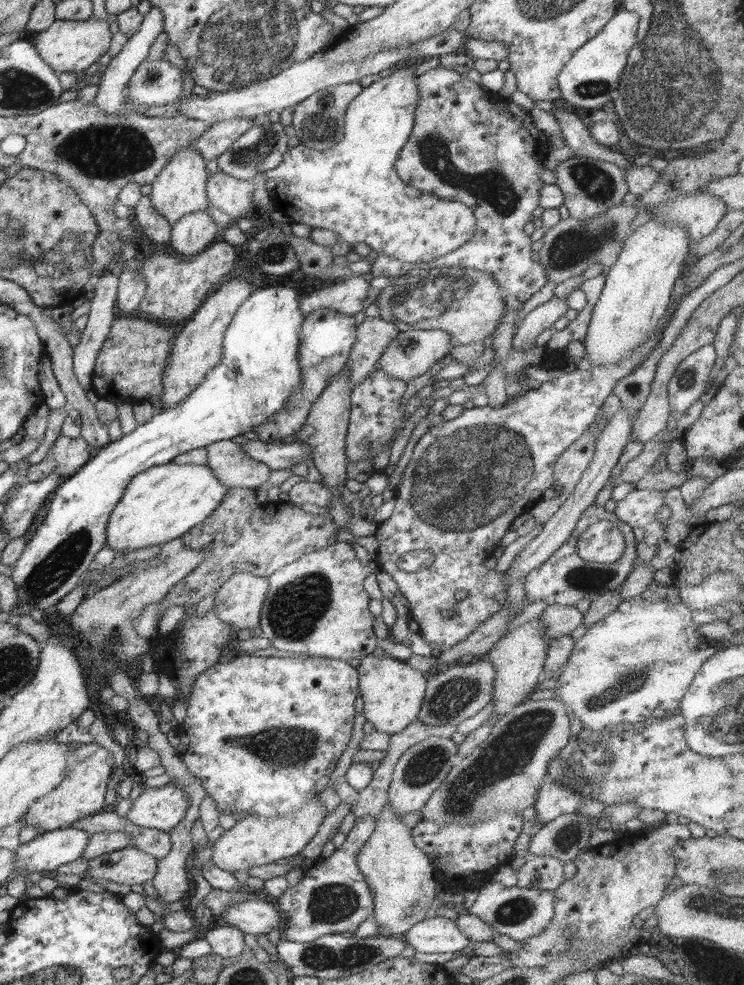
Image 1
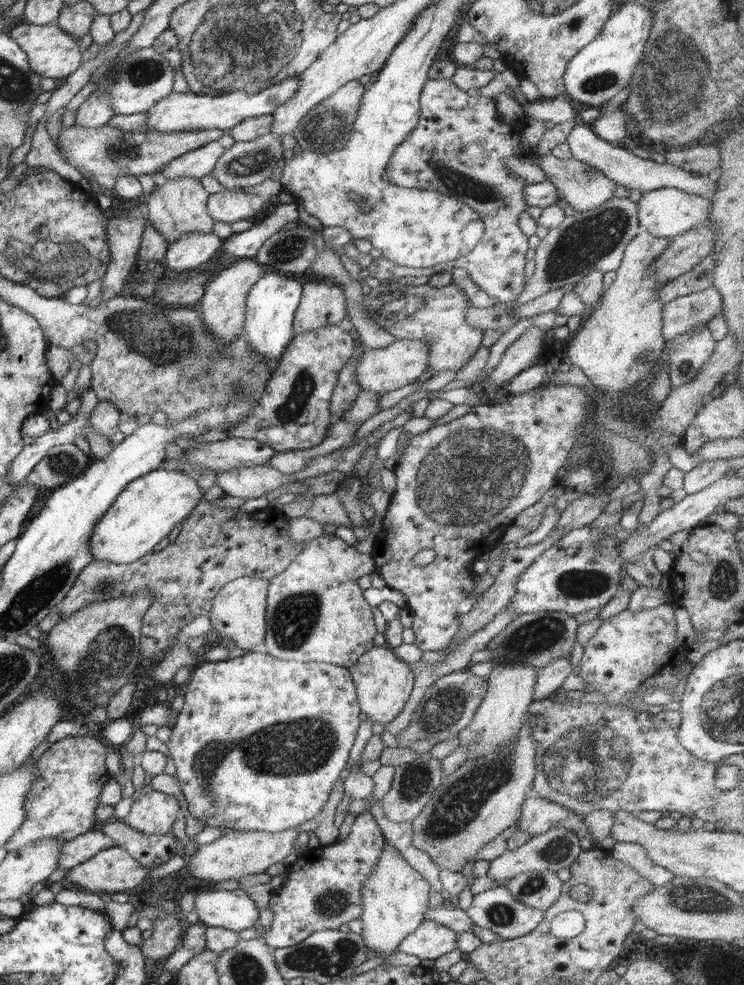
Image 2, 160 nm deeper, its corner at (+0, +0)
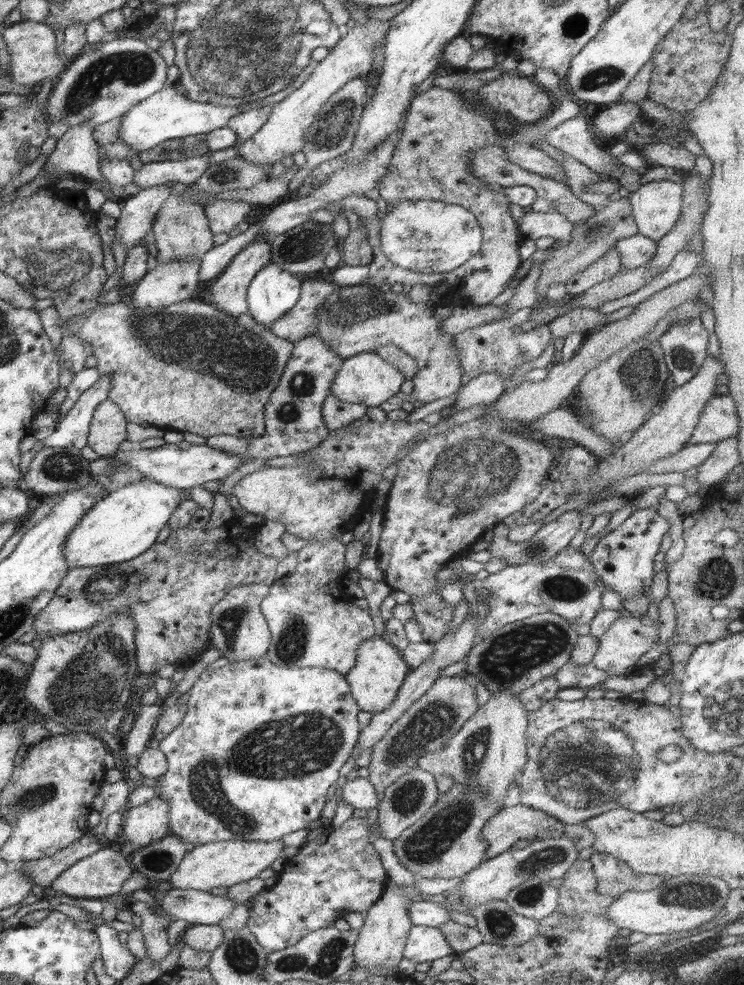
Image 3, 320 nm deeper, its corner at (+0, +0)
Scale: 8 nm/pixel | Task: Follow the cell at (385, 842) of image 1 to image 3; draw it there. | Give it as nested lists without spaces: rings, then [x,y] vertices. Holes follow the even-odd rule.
[[[390,879],[385,883],[385,889],[383,890],[383,895],[365,912],[365,919],[363,926],[358,930],[359,937],[354,945],[354,960],[356,968],[392,968],[397,966],[397,964],[403,958],[403,950],[405,949],[406,937],[410,927],[413,925],[410,922],[410,917],[407,915],[407,910],[409,909],[409,904],[412,902],[407,895],[403,895],[400,889],[402,885],[397,885]]]

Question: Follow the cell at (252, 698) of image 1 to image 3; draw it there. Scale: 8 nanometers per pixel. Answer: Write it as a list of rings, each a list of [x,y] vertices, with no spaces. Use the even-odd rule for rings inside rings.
[[[266,656],[249,658],[240,662],[229,662],[215,670],[204,669],[198,681],[188,692],[190,700],[186,702],[188,710],[180,726],[176,727],[166,738],[160,741],[159,749],[165,754],[168,770],[159,777],[161,792],[159,797],[168,803],[168,822],[171,834],[179,837],[184,843],[194,846],[221,841],[278,841],[310,822],[320,819],[325,803],[335,790],[335,783],[340,774],[338,771],[355,750],[362,725],[358,722],[359,707],[351,694],[351,686],[344,674],[326,668],[284,668],[272,664]]]

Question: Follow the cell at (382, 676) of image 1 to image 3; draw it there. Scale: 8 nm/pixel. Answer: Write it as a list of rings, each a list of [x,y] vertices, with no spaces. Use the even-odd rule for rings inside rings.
[[[377,636],[364,640],[356,649],[356,664],[348,671],[348,674],[345,674],[359,711],[378,714],[388,710],[390,704],[396,700],[408,670],[410,665],[402,658],[401,651],[392,644]]]

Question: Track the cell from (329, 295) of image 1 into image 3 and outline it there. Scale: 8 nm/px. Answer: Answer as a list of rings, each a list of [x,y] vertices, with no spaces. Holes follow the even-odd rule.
[[[324,280],[304,281],[301,283],[298,302],[277,321],[274,321],[269,326],[269,330],[276,336],[293,343],[314,334],[317,325],[315,312],[335,288],[335,283]]]

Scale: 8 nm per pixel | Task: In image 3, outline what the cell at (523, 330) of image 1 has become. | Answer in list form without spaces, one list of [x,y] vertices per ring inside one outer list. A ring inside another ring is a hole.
[[[481,374],[461,387],[453,405],[446,411],[453,414],[465,408],[491,405],[503,395],[505,388],[503,378],[499,374]]]

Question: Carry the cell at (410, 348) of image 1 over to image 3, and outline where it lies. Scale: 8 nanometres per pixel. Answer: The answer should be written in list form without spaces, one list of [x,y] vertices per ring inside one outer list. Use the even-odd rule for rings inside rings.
[[[364,352],[344,359],[344,366],[332,379],[330,393],[342,402],[375,407],[390,400],[392,396],[400,392],[400,386],[404,381],[405,376],[394,365],[386,362],[376,352]]]

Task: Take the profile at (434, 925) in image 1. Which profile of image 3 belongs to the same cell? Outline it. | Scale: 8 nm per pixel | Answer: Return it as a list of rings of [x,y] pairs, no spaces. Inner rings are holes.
[[[412,925],[406,937],[403,957],[418,964],[438,960],[454,952],[438,927]]]

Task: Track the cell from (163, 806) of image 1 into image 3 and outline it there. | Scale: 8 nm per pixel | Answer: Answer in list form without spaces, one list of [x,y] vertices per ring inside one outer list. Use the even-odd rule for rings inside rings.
[[[157,796],[142,805],[129,805],[121,825],[123,839],[132,846],[132,850],[146,847],[171,834],[168,811],[168,803]]]

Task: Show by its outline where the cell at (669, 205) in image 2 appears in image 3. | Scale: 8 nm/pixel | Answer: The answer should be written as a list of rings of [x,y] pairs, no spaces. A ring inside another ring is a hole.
[[[675,180],[651,181],[628,196],[638,233],[658,241],[680,220],[683,183]]]

